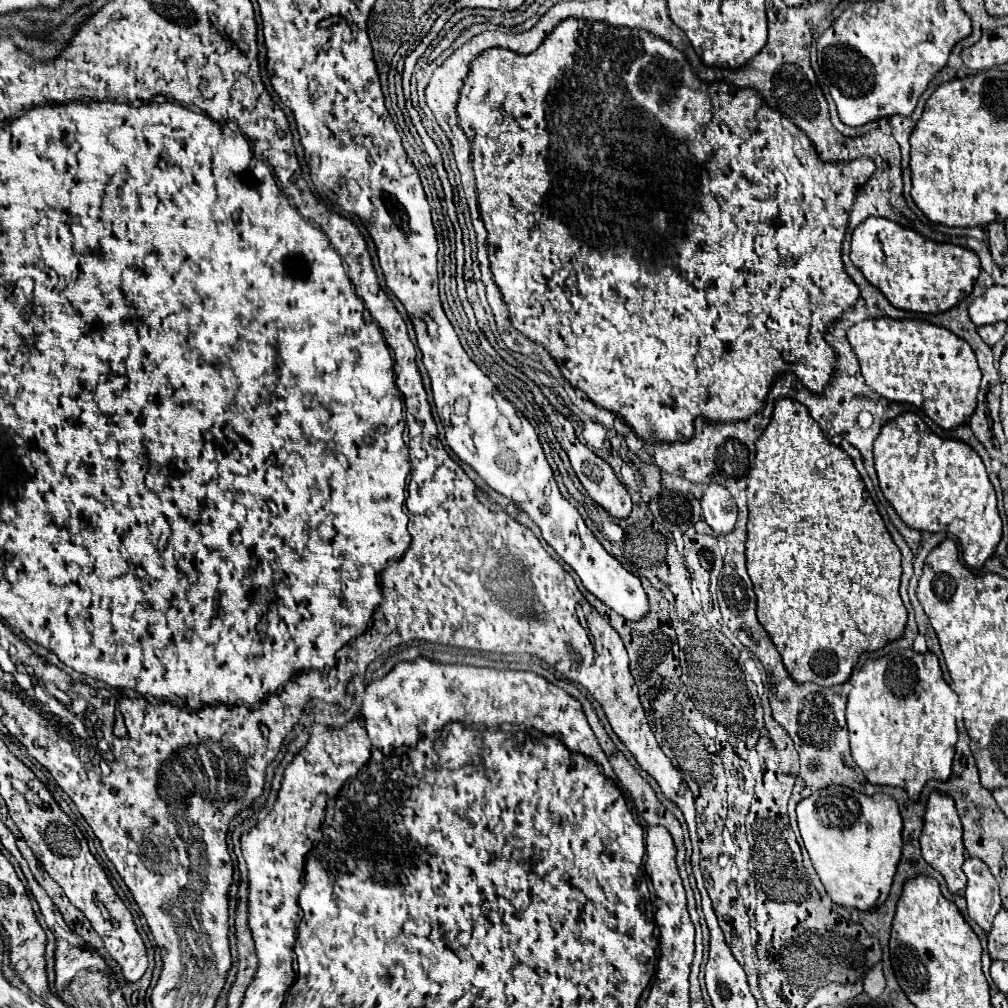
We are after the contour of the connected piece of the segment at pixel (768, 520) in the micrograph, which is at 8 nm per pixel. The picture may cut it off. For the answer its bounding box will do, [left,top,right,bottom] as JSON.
[747,398,907,686]

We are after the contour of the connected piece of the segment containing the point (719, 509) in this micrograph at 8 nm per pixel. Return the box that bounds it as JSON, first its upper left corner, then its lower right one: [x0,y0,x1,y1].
[701,484,737,536]

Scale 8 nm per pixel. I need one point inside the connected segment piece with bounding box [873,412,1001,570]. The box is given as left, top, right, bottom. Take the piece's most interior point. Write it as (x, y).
(935, 484)

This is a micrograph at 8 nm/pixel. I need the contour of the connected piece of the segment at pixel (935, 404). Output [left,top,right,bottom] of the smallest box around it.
[847,318,981,430]

